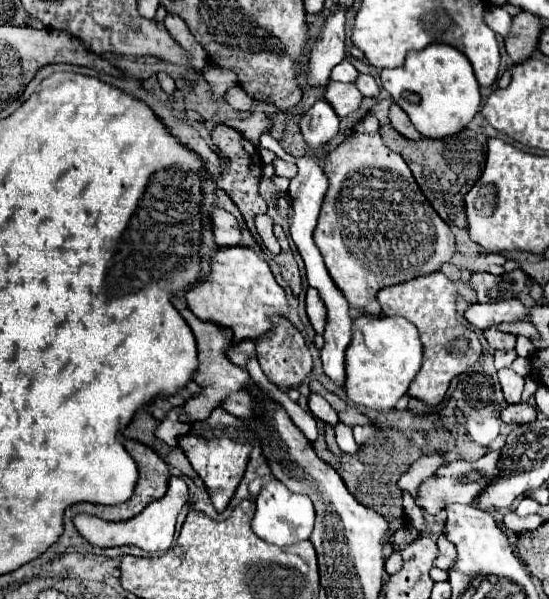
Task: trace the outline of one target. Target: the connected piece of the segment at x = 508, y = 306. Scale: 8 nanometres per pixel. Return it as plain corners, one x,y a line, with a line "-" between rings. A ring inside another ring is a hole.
509,299
509,301
497,301
497,303
485,303
485,305
469,305
467,311
463,313
463,317
479,327
479,329
487,329
499,323
513,323
513,321
521,321
525,319
527,309
521,301
517,299

